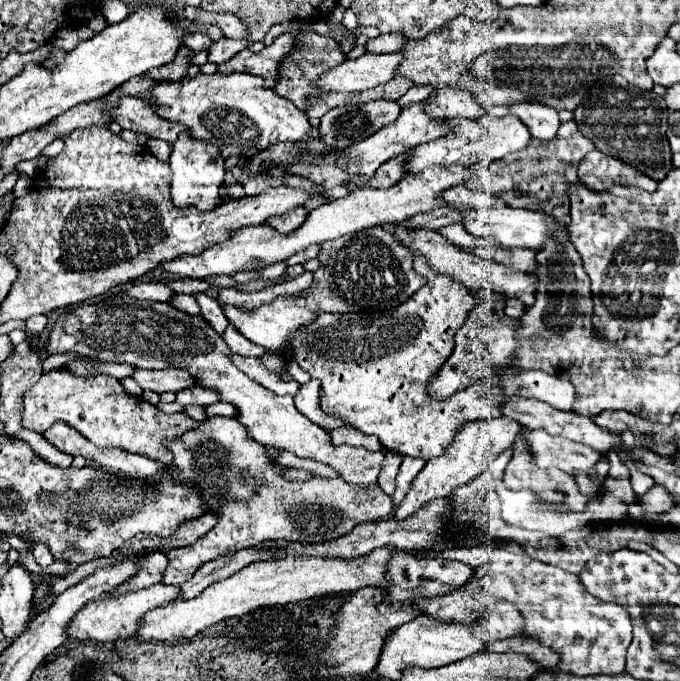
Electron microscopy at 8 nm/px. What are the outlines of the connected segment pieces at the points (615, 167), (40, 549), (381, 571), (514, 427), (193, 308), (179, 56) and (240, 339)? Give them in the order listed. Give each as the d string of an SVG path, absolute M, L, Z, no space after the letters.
M598 149L590 151L578 167L578 177L584 187L590 187L590 191L606 191L610 183L618 185L636 185L650 193L656 191L656 181L640 173L636 167L630 167Z
M36 543L34 545L34 557L36 557L36 561L38 561L38 565L42 565L42 567L46 567L46 565L50 565L52 561L54 561L54 557L52 557L52 553L50 553L50 549L46 547L46 543Z
M394 545L378 547L368 555L354 557L354 559L338 559L338 557L286 557L286 559L266 559L254 561L248 567L240 569L238 573L210 585L198 597L188 601L174 601L164 607L152 609L142 619L142 627L136 631L136 637L142 641L174 641L174 639L192 639L204 627L210 627L218 621L228 617L238 617L244 613L254 611L256 607L270 607L280 603L296 603L304 599L312 599L318 595L330 593L348 593L358 591L360 587L374 585L384 587L386 581L386 565L390 563L392 555L396 553L410 553L420 557L428 549L414 549L414 551L400 551Z
M490 417L490 419L480 419L480 421L474 421L474 423L464 423L458 429L458 435L454 435L452 443L446 447L444 455L430 459L424 465L424 469L416 475L416 479L410 485L410 491L406 493L402 503L396 507L394 517L396 519L406 519L412 513L416 513L420 507L424 507L428 501L448 497L448 495L452 495L452 491L456 487L470 483L502 451L512 449L514 439L520 433L520 429L522 429L522 425L514 419L508 419L508 417Z
M176 295L176 299L170 301L176 309L184 311L184 313L190 313L190 315L198 315L200 313L200 307L196 303L196 297L190 297L190 295Z
M180 47L180 51L176 53L176 57L174 57L172 63L168 63L168 65L164 65L164 67L160 67L160 69L150 71L148 77L158 79L158 81L164 81L164 79L174 79L174 81L184 79L184 77L186 77L186 65L190 63L190 61L188 61L190 55L192 55L192 51L190 51L188 47Z
M231 324L224 331L222 338L232 351L243 357L260 357L266 350L259 345L251 343Z

